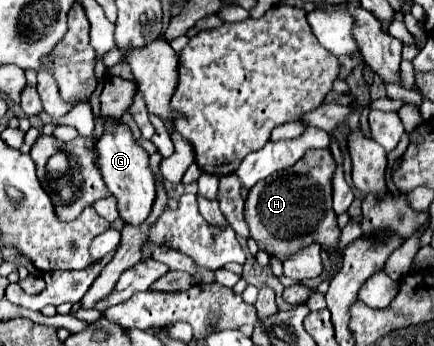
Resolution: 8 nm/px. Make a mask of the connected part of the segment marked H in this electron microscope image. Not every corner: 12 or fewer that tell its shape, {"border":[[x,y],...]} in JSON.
{"border":[[302,158],[256,184],[244,214],[284,260],[314,242],[336,254],[332,158]]}

